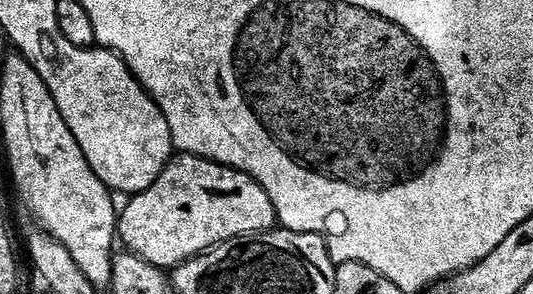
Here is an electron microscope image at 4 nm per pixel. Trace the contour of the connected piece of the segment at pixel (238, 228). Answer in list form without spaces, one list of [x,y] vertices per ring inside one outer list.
[[[183,152],[171,155],[158,177],[144,190],[129,197],[123,212],[116,216],[116,236],[125,251],[136,253],[157,268],[173,270],[176,265],[205,252],[221,240],[248,236],[251,232],[268,232],[275,224],[274,207],[260,182],[238,168]]]

